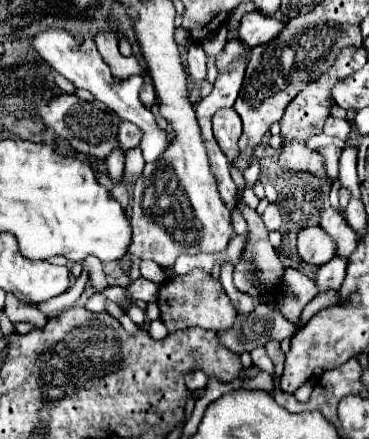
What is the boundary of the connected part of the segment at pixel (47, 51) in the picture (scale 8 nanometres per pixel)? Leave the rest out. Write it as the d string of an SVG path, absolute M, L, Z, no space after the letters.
M51 26L51 28L43 28L37 30L31 36L31 44L35 46L35 50L39 52L39 56L53 66L59 74L63 74L69 82L73 82L77 88L85 88L89 92L93 92L93 96L103 102L105 106L109 106L115 114L121 116L121 120L129 120L133 124L137 124L143 130L143 138L141 138L141 150L143 150L143 158L146 163L154 163L163 150L167 150L167 146L171 146L171 136L167 134L167 130L161 130L155 122L155 116L151 114L151 110L147 110L141 100L139 100L139 90L143 86L143 78L141 76L131 76L127 80L121 82L121 86L113 84L113 76L109 72L109 66L103 62L101 54L97 52L92 37L88 36L83 40L83 44L79 46L73 36L59 26Z

